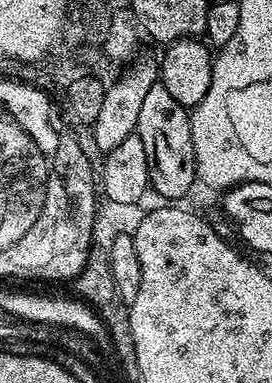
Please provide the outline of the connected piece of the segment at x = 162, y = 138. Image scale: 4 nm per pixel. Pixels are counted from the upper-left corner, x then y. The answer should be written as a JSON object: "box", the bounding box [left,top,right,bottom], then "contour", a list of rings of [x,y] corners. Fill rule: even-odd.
{"box":[135,82,197,202],"contour":[[[157,82],[143,99],[143,105],[139,111],[135,135],[142,138],[142,146],[146,146],[148,163],[154,175],[150,180],[150,188],[153,193],[157,192],[164,202],[180,202],[184,195],[192,188],[192,183],[197,183],[196,155],[194,154],[194,138],[192,137],[192,121],[189,109],[183,108],[180,103],[166,91],[166,86]]]}

